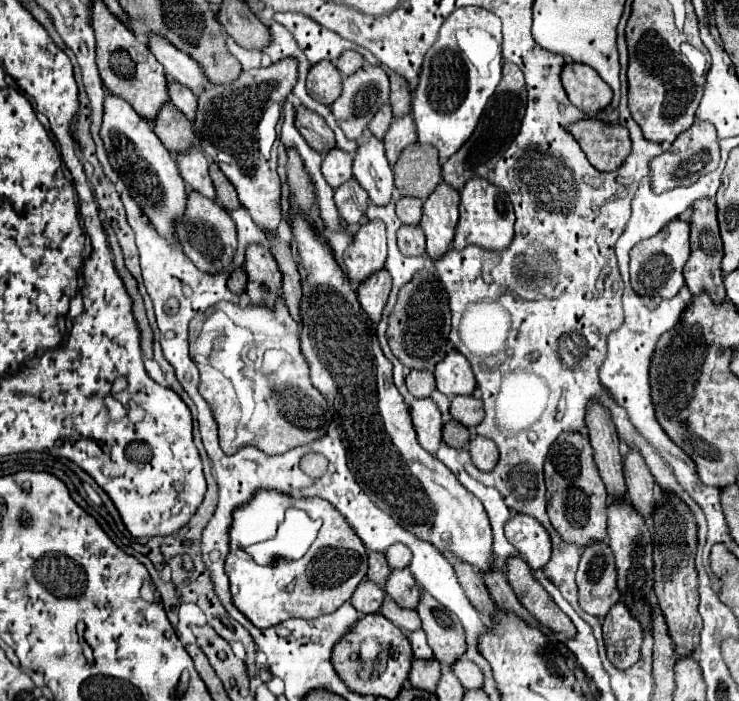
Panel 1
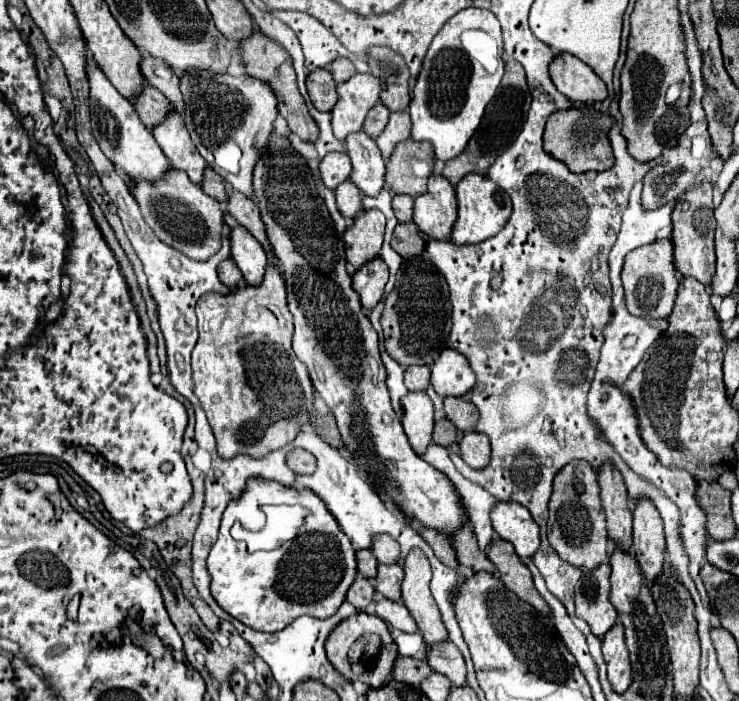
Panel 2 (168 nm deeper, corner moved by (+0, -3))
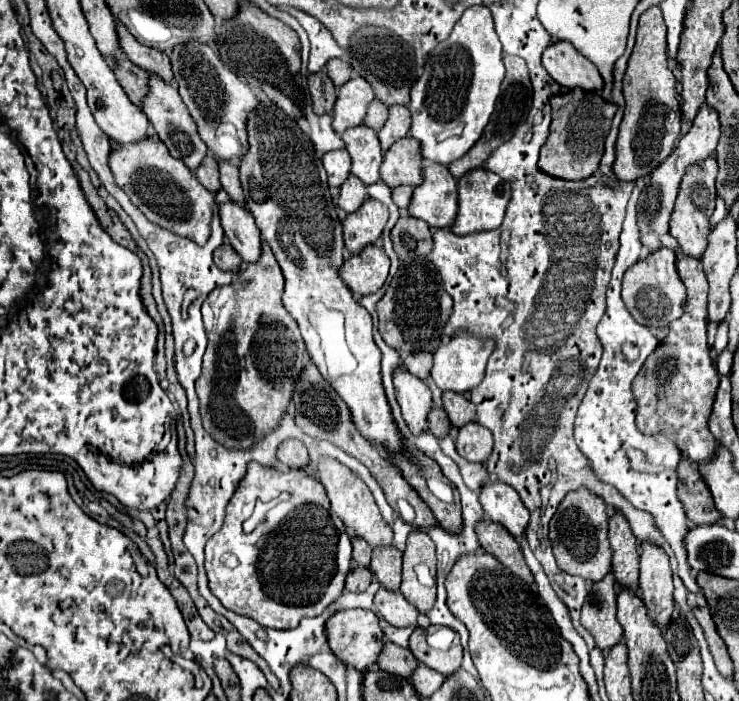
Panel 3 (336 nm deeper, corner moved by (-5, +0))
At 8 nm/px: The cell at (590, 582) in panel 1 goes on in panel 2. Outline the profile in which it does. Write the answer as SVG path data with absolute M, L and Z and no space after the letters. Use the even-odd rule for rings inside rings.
M600 563L594 571L584 571L576 583L576 617L584 619L596 637L618 621L610 603L610 565Z

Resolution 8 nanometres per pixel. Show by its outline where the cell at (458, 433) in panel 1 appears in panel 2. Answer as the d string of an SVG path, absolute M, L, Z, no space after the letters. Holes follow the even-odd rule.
M442 419L442 421L436 421L436 427L434 427L434 435L432 435L432 441L442 445L442 447L448 447L456 441L458 437L458 431L456 427L452 425L452 421L448 419Z

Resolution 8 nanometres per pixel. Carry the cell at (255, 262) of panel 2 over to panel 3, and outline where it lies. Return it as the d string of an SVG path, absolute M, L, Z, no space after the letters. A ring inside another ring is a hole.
M227 200L219 206L219 218L227 242L237 250L243 262L255 262L257 256L261 256L261 234L251 212L237 202Z

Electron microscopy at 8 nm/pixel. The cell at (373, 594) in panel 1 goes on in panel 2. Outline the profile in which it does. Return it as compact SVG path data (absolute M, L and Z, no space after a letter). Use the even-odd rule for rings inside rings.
M356 577L356 581L352 583L348 595L346 595L346 601L352 603L358 611L368 611L370 605L374 603L374 589L372 589L372 581L366 579L366 577Z

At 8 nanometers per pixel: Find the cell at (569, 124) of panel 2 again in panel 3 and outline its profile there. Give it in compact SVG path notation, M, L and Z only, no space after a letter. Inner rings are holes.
M573 88L551 96L551 108L553 120L549 126L549 138L541 148L539 170L561 180L589 178L599 168L603 144L609 134L617 106L613 102L603 100L599 92L585 92L581 88Z

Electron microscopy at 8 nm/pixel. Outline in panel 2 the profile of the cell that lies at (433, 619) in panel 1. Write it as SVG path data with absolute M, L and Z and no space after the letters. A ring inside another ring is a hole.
M420 549L410 551L404 563L404 581L402 581L402 601L408 607L410 615L416 619L418 629L424 635L428 647L448 641L448 629L442 621L436 601L430 597L430 563Z

